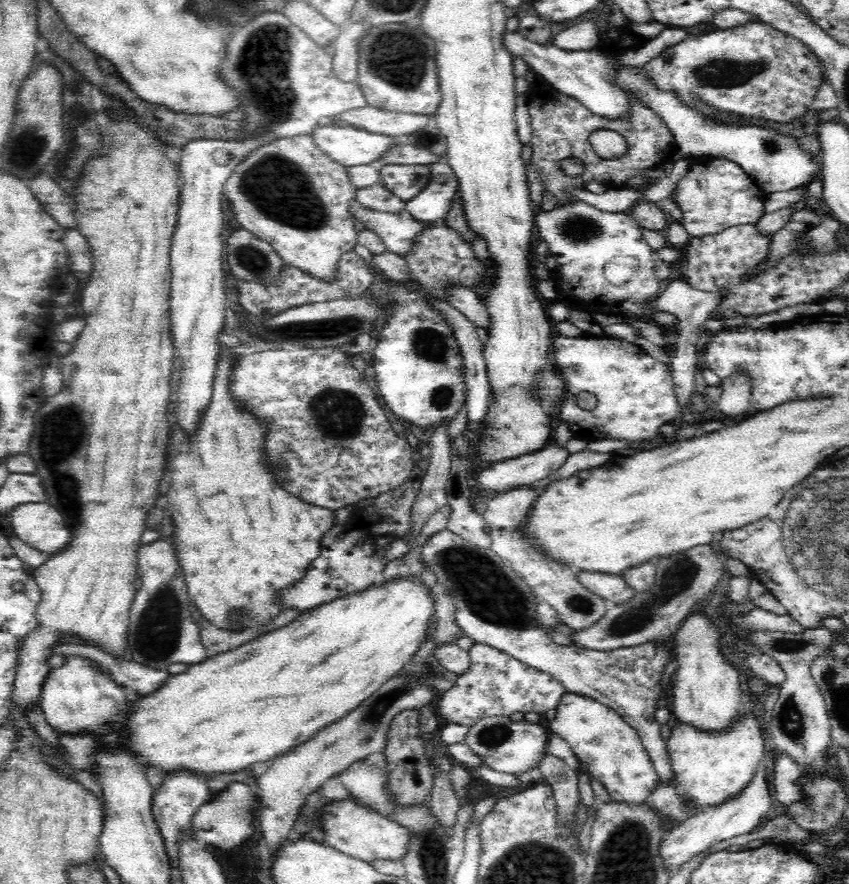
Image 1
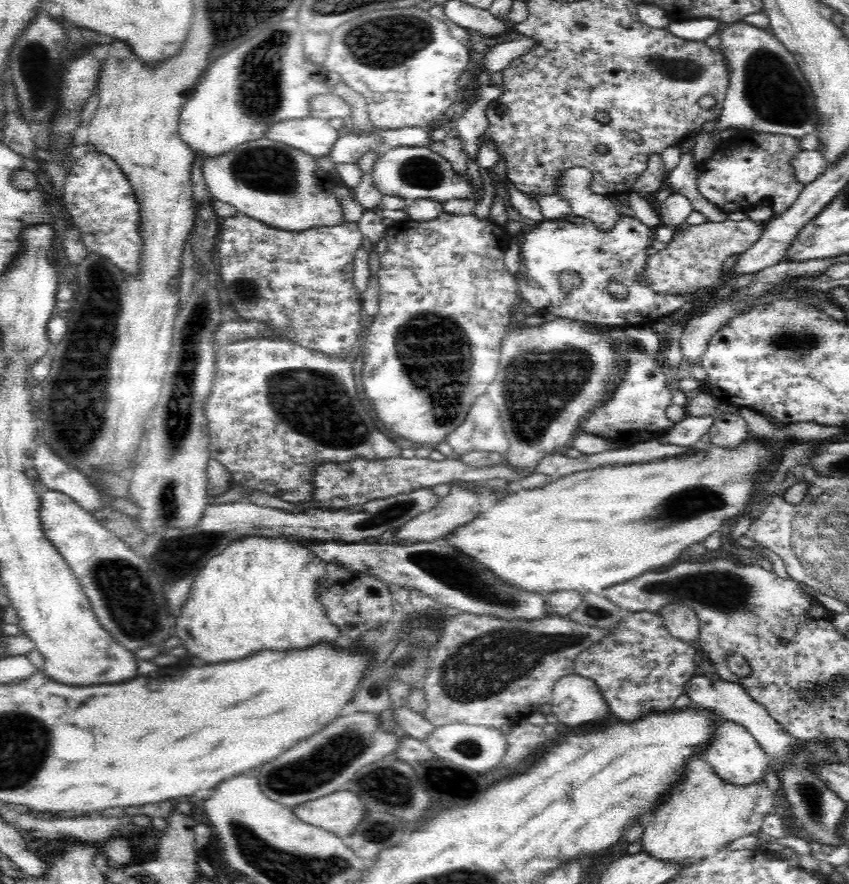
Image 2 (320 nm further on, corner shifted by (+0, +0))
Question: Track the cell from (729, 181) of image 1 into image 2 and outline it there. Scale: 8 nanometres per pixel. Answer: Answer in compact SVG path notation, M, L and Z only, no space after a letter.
M745 130L736 132L735 137L724 142L716 148L709 160L699 164L698 191L709 203L726 213L736 211L747 213L764 200L768 200L772 215L777 216L786 212L796 202L805 187L804 183L794 179L796 175L792 167L795 156L801 151L798 137Z

